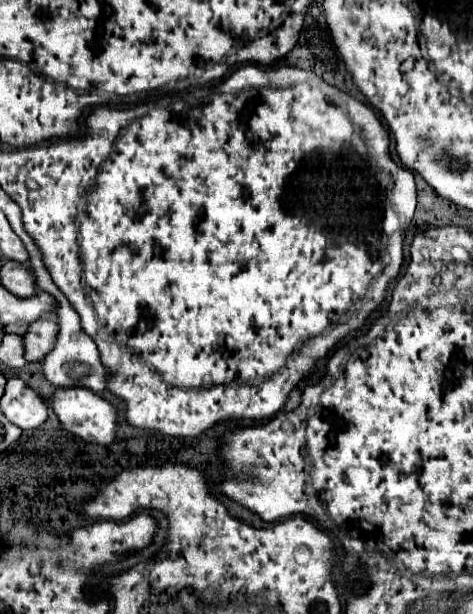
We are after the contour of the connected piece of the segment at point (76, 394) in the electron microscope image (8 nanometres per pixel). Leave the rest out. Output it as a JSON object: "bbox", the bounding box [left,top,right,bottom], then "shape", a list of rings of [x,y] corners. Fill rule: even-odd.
{"bbox":[50,388,116,444],"shape":[[[60,388],[50,398],[50,408],[58,416],[60,424],[72,432],[74,436],[82,438],[84,442],[96,442],[96,444],[112,444],[116,436],[116,408],[86,388]]]}

